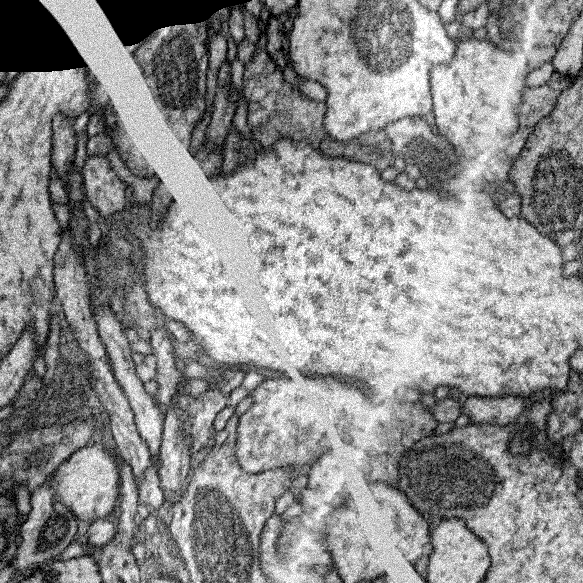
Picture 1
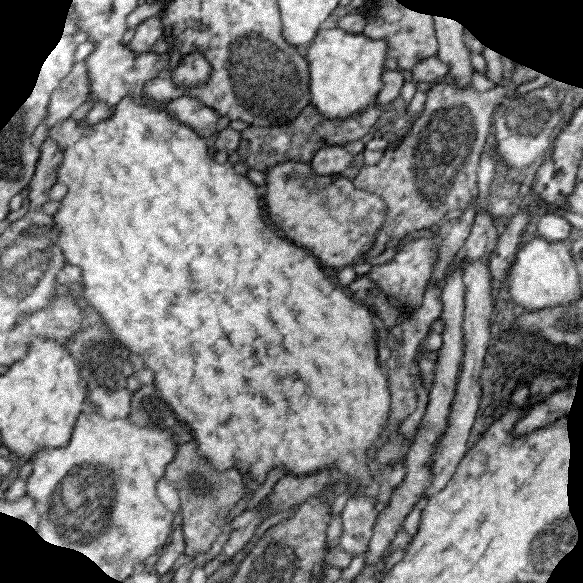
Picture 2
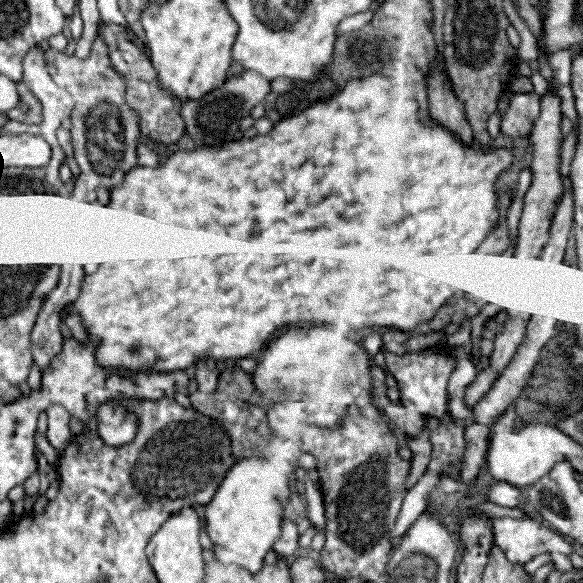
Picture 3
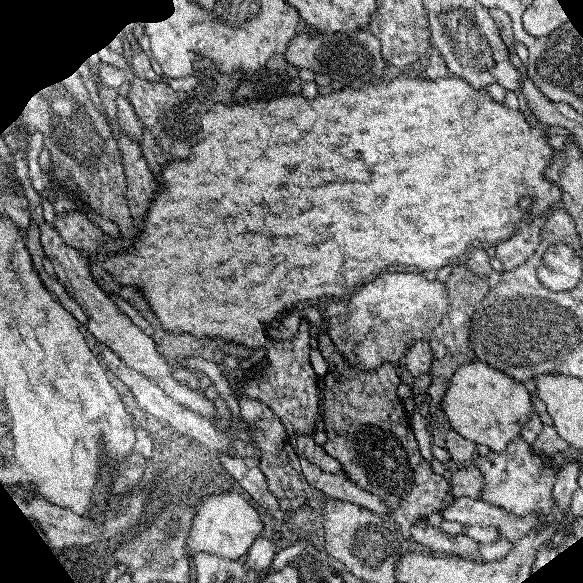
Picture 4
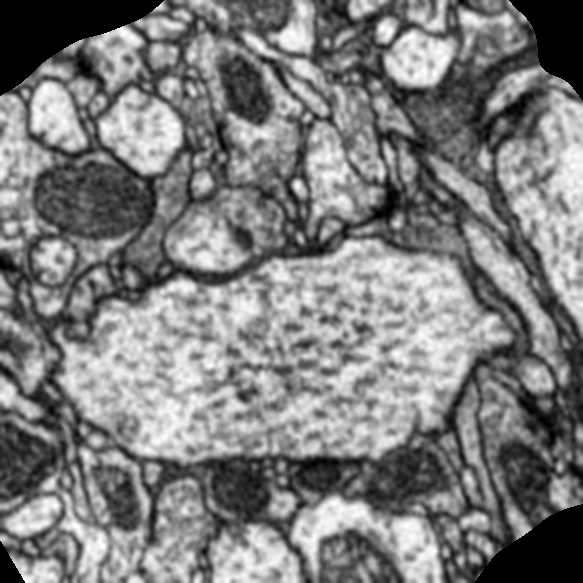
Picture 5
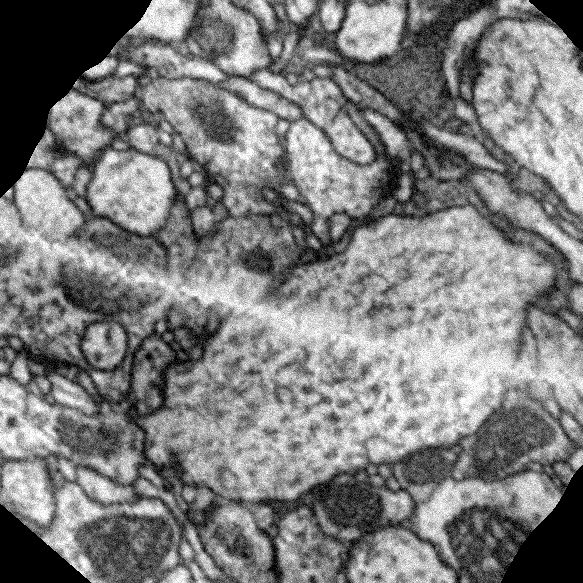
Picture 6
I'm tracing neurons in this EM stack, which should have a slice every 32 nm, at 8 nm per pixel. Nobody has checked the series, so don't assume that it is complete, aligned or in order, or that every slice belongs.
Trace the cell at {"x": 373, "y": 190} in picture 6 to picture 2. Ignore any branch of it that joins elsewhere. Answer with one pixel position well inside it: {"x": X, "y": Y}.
{"x": 404, "y": 278}

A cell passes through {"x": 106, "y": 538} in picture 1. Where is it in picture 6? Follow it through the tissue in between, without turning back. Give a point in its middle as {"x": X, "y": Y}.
{"x": 330, "y": 13}

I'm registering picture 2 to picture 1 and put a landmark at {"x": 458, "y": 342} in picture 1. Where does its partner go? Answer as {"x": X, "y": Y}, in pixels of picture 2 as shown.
{"x": 185, "y": 189}

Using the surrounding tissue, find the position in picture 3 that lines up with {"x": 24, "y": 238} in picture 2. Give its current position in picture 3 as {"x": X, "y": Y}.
{"x": 92, "y": 152}

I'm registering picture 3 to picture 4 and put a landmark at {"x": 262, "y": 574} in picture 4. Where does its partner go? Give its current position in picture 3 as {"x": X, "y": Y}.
{"x": 518, "y": 512}

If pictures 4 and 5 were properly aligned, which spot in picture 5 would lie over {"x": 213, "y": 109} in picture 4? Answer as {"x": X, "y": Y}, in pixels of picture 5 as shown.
{"x": 380, "y": 454}

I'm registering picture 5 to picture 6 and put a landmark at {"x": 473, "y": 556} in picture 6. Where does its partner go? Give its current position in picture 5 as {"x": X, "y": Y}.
{"x": 337, "y": 577}

